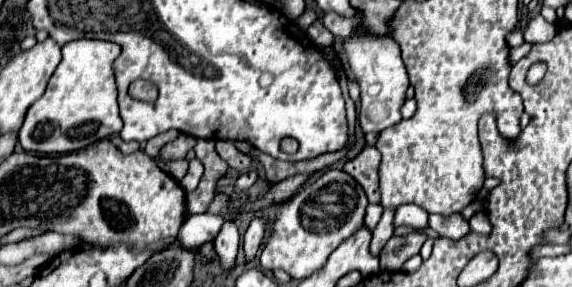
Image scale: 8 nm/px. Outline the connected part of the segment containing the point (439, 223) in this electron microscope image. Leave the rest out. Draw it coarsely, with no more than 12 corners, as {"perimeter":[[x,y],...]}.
{"perimeter":[[462,213],[430,215],[430,227],[440,237],[460,239],[470,233]]}

